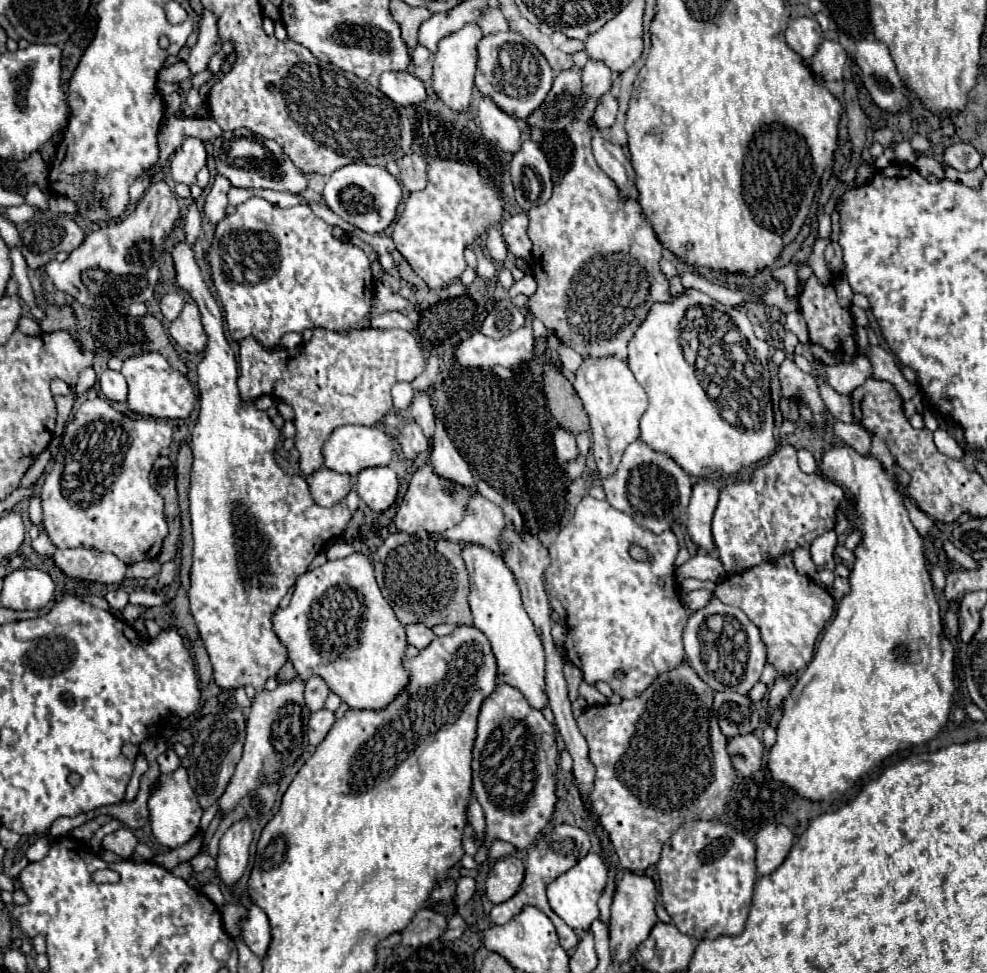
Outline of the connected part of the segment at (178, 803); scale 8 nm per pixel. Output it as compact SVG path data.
M177 768L173 774L161 774L161 778L159 778L159 782L153 788L151 798L149 798L149 812L151 812L153 836L157 838L159 844L163 844L171 850L187 844L197 834L203 808L199 806L197 796L187 782L185 768Z

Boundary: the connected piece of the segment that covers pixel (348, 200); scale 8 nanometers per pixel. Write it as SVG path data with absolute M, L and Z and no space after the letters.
M347 164L335 170L323 190L323 200L331 208L331 212L367 234L379 234L395 220L401 196L403 190L395 176L391 176L385 168L367 164Z

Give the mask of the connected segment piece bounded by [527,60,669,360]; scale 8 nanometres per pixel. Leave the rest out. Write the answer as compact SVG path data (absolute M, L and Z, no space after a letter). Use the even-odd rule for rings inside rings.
M587 62L581 70L581 90L587 96L585 106L571 122L569 138L575 144L575 158L571 170L565 174L559 186L553 188L553 196L547 204L527 212L529 216L529 238L533 242L533 276L537 280L537 292L529 298L531 312L553 330L559 340L567 342L581 356L617 356L627 360L627 342L637 326L647 316L647 310L655 302L667 302L669 284L659 268L661 244L653 228L643 220L637 202L623 202L615 194L615 184L593 158L591 118L599 98L611 88L611 72L603 62Z

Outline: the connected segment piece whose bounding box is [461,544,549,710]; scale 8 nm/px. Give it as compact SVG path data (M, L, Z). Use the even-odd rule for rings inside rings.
M463 544L461 556L469 572L469 606L473 612L473 624L491 642L501 682L515 686L535 710L543 710L549 704L545 692L545 650L523 608L521 590L511 568L503 562L501 554L495 554L481 544Z

